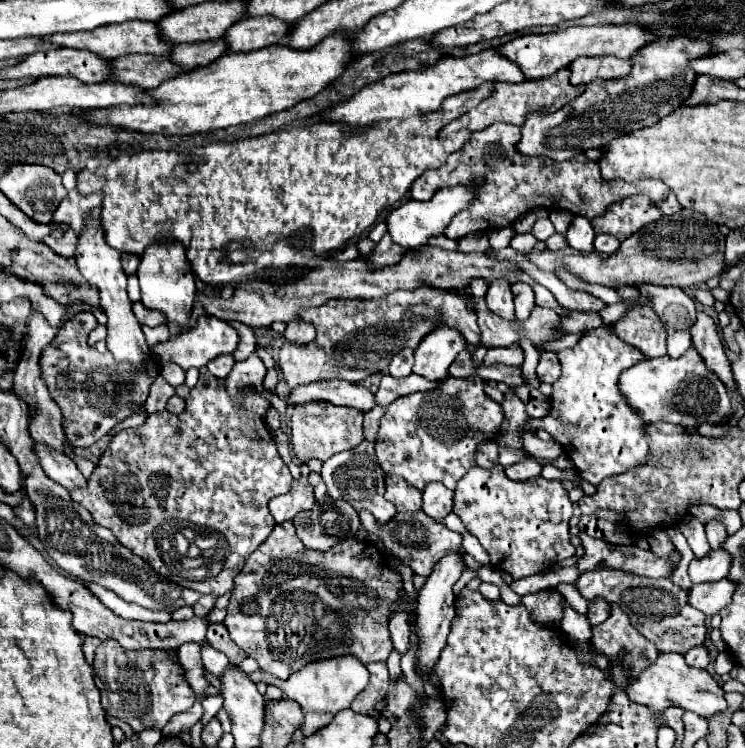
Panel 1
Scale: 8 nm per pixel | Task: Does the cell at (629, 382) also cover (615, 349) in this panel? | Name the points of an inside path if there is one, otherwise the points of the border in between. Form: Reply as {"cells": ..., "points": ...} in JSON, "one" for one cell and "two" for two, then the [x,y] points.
{"cells":"two","points":[[643,420],[639,409],[631,406],[623,392],[621,392],[619,376],[622,376],[625,370],[635,367],[637,364],[643,363],[648,359]]}

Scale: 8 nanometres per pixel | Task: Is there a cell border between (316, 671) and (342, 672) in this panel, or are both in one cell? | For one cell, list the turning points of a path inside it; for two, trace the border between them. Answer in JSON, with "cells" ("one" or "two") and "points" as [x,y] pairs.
{"cells":"one","points":[[330,679]]}

